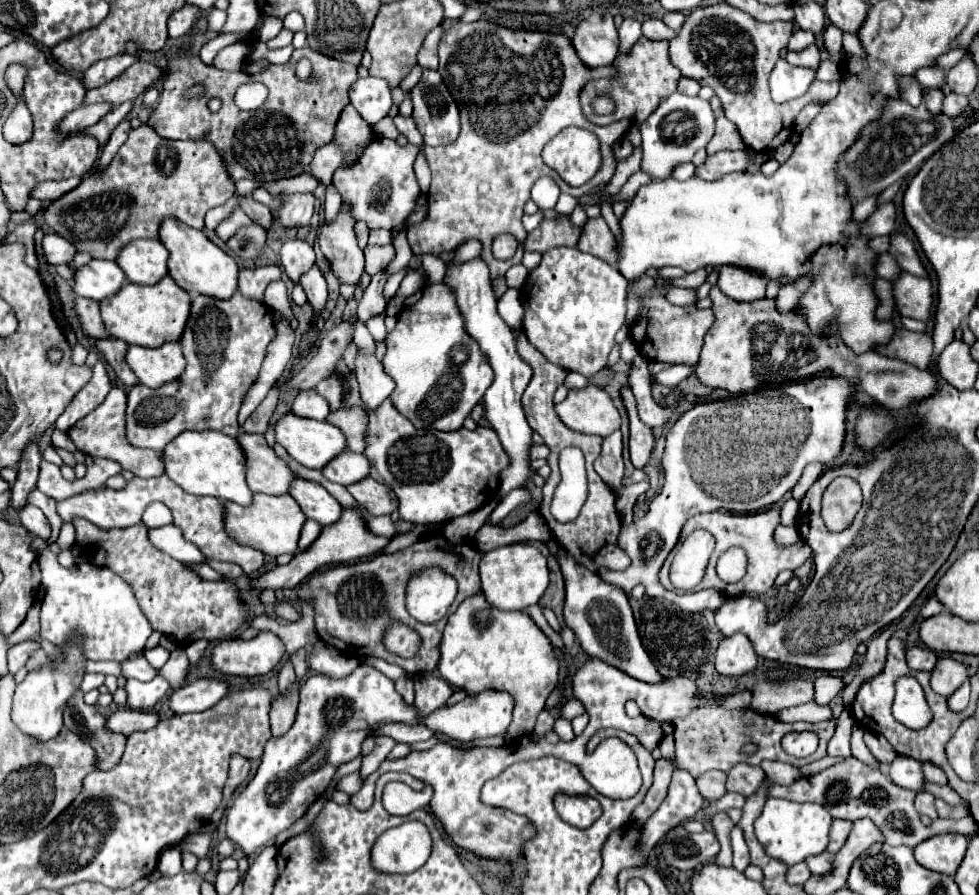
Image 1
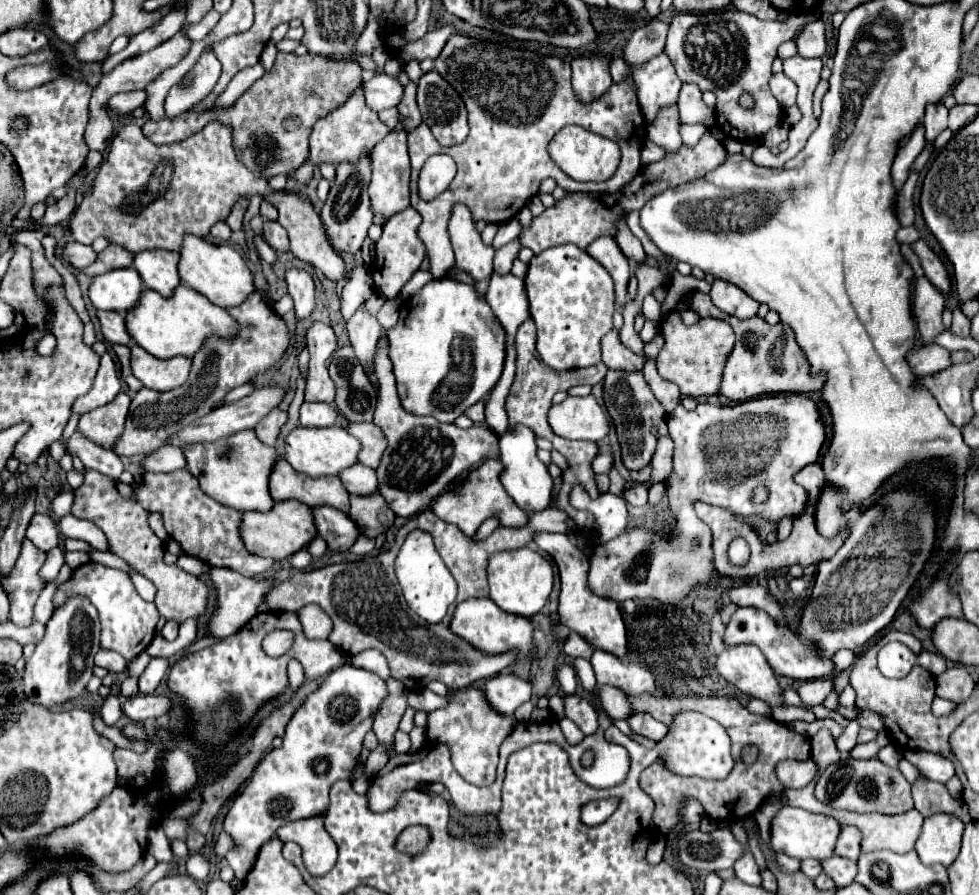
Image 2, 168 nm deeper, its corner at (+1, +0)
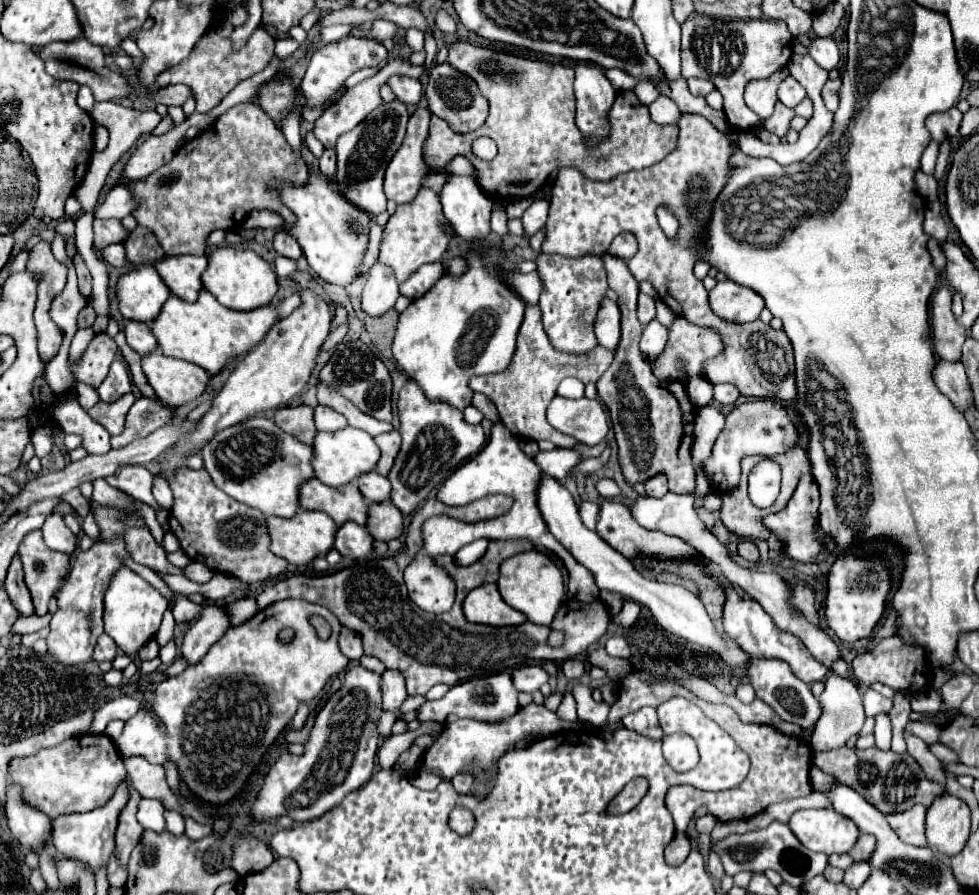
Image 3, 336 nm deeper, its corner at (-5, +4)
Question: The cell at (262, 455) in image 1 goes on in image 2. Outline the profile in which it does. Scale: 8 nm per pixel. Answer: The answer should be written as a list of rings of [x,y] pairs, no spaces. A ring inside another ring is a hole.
[[[280,455],[276,459],[276,467],[272,467],[270,479],[270,495],[272,499],[296,499],[306,503],[308,507],[316,505],[332,505],[344,513],[348,513],[348,491],[340,483],[336,475],[324,475],[324,479],[312,479],[290,467],[288,461]]]

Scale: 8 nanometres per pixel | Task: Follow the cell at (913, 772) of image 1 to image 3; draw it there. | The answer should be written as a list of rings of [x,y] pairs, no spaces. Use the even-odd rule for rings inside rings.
[[[878,713],[876,715],[876,727],[874,727],[874,737],[876,745],[880,749],[890,749],[890,719],[888,713]]]

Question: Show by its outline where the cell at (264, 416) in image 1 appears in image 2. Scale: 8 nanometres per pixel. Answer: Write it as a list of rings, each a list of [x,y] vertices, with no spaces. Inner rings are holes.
[[[272,409],[256,427],[256,437],[266,443],[266,445],[278,445],[276,437],[278,437],[278,431],[280,427],[284,425],[286,421],[286,411],[280,411],[280,409]]]

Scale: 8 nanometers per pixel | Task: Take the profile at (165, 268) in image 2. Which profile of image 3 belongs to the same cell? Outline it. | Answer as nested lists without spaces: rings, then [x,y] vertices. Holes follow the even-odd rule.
[[[174,255],[156,263],[156,271],[176,297],[194,303],[198,291],[202,291],[202,271],[206,269],[206,263],[206,255]]]

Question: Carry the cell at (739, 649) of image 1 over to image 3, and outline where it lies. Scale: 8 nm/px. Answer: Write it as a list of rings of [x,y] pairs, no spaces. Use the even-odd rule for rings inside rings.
[[[752,659],[748,663],[746,677],[756,691],[756,697],[762,699],[764,703],[768,703],[778,713],[778,717],[782,717],[784,721],[794,723],[802,729],[810,729],[820,719],[820,715],[822,715],[820,701],[812,695],[810,685],[800,681],[796,675],[792,675],[788,663],[778,661],[778,659]]]

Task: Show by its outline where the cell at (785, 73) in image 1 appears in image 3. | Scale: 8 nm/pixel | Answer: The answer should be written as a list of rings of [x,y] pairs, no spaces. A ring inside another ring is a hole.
[[[786,77],[778,87],[778,99],[790,109],[794,109],[804,97],[806,97],[806,91],[794,77]]]

